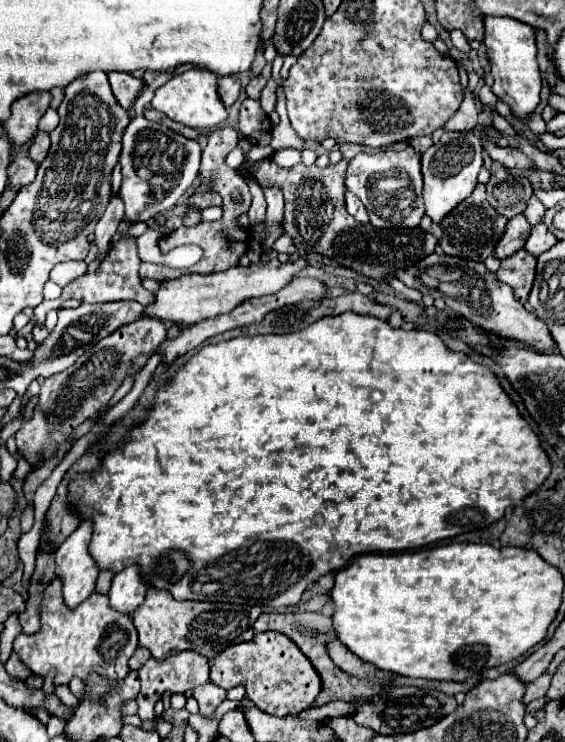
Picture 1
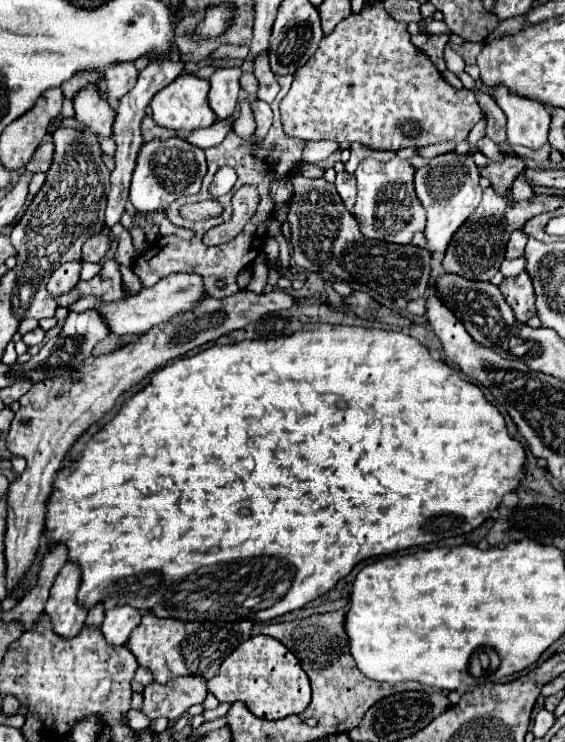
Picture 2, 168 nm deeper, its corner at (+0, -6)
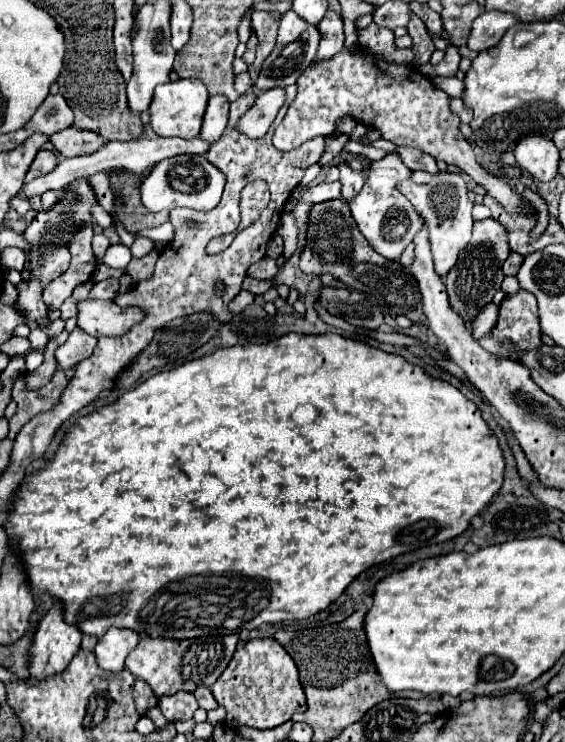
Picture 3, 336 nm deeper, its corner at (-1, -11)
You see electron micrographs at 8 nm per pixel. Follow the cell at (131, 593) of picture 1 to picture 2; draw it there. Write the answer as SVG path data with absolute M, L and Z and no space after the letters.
M118 606L110 612L106 612L104 624L102 624L102 636L110 646L124 646L130 638L130 632L140 624L142 614L132 606Z

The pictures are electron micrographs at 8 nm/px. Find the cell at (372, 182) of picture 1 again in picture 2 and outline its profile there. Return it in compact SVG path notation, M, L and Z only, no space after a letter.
M394 156L388 162L374 158L364 158L356 168L358 180L358 198L354 204L354 218L366 238L392 242L392 244L410 244L414 232L424 230L426 210L414 194L414 168L408 160Z

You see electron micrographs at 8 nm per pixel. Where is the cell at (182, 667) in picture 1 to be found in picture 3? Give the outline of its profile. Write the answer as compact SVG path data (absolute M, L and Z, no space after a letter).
M179 691L179 693L175 693L175 695L159 697L157 707L163 711L163 715L165 715L171 723L189 721L189 719L193 717L193 713L199 709L195 695L193 695L193 693L187 693L187 691Z

